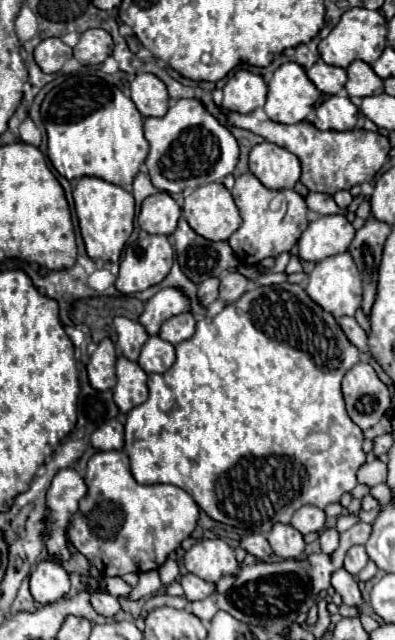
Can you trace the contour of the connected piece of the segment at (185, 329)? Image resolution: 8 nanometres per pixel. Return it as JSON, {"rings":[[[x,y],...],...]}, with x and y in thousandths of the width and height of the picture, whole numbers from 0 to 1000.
{"rings":[[[456,489],[446,495],[430,495],[410,514],[405,514],[405,527],[435,539],[451,539],[471,530],[481,530],[491,523],[496,514],[496,502],[486,495],[486,489]]]}

